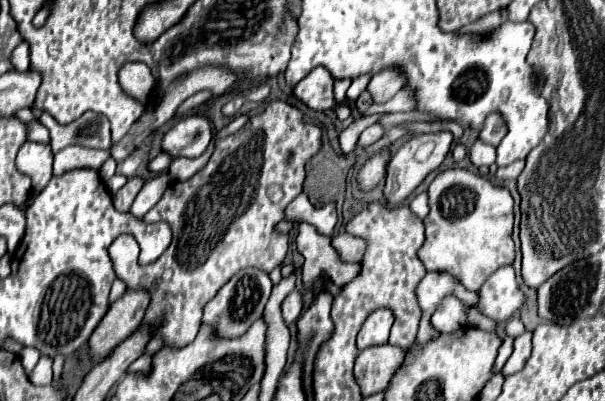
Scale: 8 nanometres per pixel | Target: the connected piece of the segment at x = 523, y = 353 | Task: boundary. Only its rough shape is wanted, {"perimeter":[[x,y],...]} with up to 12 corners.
{"perimeter":[[532,332],[514,338],[514,350],[502,368],[504,376],[524,368],[532,350]]}

